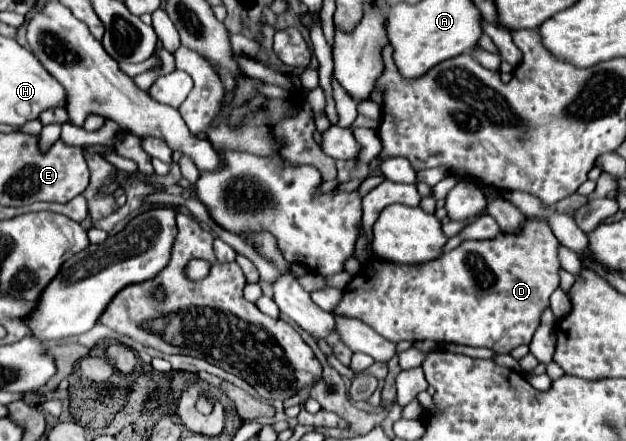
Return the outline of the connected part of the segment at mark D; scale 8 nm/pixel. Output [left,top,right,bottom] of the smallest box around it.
[333,181,561,353]

